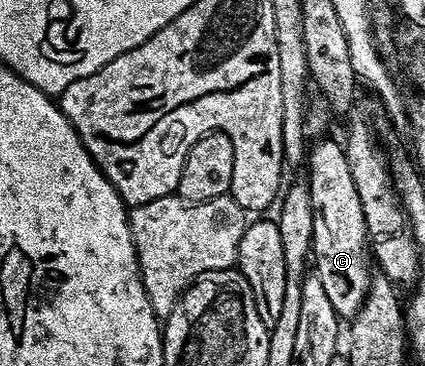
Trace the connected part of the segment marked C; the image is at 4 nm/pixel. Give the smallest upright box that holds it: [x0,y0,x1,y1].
[306,137,373,321]

